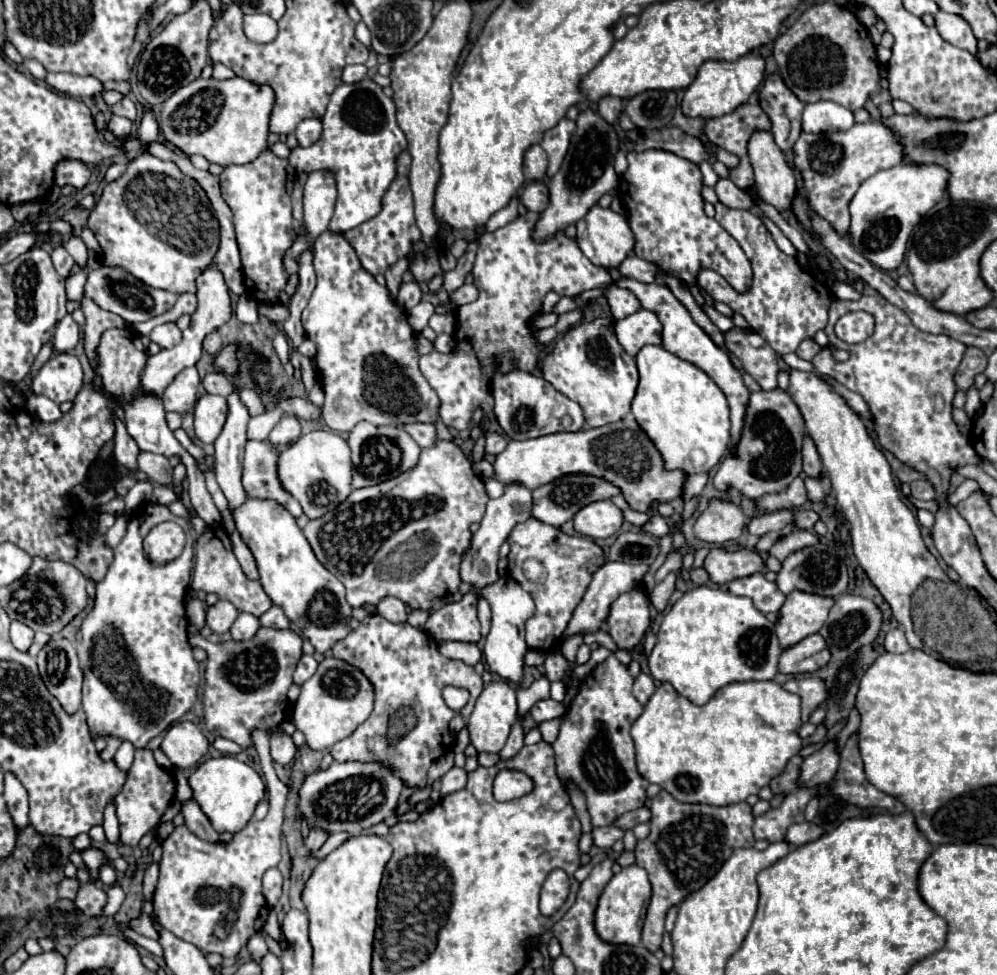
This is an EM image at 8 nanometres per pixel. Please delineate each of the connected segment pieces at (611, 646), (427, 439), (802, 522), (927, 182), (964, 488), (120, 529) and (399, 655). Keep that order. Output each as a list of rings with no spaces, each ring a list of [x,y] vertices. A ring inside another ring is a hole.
[[[599,629],[598,631],[586,634],[584,636],[584,643],[587,645],[591,645],[592,643],[596,642],[600,646],[606,647],[607,649],[611,651],[617,651],[618,647],[611,638],[611,636]]]
[[[410,423],[404,425],[404,429],[412,435],[412,439],[420,445],[420,447],[434,447],[438,437],[436,437],[436,425],[426,425],[426,423]]]
[[[800,509],[794,511],[794,527],[798,529],[812,529],[812,525],[818,521],[818,513],[812,509]]]
[[[900,163],[866,179],[850,201],[850,235],[856,251],[860,251],[870,263],[884,271],[898,269],[904,259],[906,243],[912,229],[946,195],[948,179],[950,173],[934,163]]]
[[[964,479],[964,483],[952,493],[952,495],[948,495],[948,505],[956,505],[956,503],[960,503],[962,499],[966,499],[970,493],[974,493],[978,489],[978,483],[976,481],[972,481],[972,479]]]
[[[118,515],[118,517],[116,517],[116,523],[114,523],[114,525],[108,529],[108,533],[106,533],[106,543],[108,543],[110,547],[116,547],[116,545],[124,539],[126,527],[128,527],[128,519],[126,519],[124,515]]]
[[[378,613],[364,617],[360,625],[348,633],[348,637],[344,637],[332,647],[332,655],[364,671],[364,675],[372,681],[376,689],[376,703],[370,717],[362,725],[358,725],[350,737],[338,741],[330,749],[334,761],[340,761],[340,763],[342,761],[362,761],[362,763],[380,761],[396,777],[400,777],[406,787],[424,789],[432,761],[452,751],[454,735],[448,729],[450,719],[458,713],[460,715],[472,713],[474,703],[484,689],[482,677],[474,671],[474,667],[462,661],[444,657],[438,651],[438,645],[432,639],[428,639],[424,631],[412,627],[410,623],[400,623],[400,625],[388,623]],[[448,685],[470,691],[468,705],[458,713],[452,711],[442,697],[442,689]],[[400,703],[408,703],[408,707],[416,707],[418,725],[416,725],[416,731],[412,731],[412,735],[406,735],[400,741],[400,745],[388,747],[388,737],[386,737],[388,719],[394,713],[394,709],[400,709]]]

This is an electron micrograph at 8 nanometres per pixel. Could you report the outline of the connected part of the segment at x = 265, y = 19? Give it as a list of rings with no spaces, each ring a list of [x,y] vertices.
[[[246,15],[244,33],[256,43],[270,43],[272,39],[276,39],[278,27],[270,15]]]

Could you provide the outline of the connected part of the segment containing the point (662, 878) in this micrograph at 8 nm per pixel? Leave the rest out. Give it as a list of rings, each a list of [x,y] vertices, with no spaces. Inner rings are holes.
[[[660,791],[650,801],[650,835],[638,841],[634,855],[636,865],[644,867],[652,883],[652,901],[646,913],[642,945],[652,953],[660,947],[664,935],[664,919],[672,905],[680,905],[688,895],[702,889],[708,879],[724,865],[736,847],[752,847],[752,807],[748,803],[736,803],[726,807],[714,805],[690,805],[676,801],[668,791]]]

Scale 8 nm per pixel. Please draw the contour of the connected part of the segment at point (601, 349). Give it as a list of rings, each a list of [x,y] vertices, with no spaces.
[[[596,319],[592,323],[580,323],[572,327],[542,361],[544,379],[554,385],[572,401],[580,403],[584,411],[585,427],[596,428],[620,421],[628,411],[638,387],[636,361],[626,355],[614,335],[614,327],[608,319]]]

